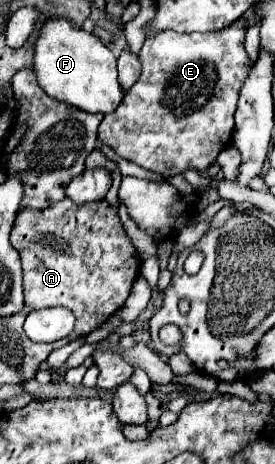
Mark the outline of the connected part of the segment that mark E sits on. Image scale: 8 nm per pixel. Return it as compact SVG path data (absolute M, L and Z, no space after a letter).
M238 19L224 31L208 35L160 31L154 37L148 37L140 51L140 79L126 91L120 107L114 113L104 115L98 127L98 137L102 139L102 143L110 145L120 157L152 173L158 173L164 179L174 177L188 167L198 169L206 177L206 171L214 163L216 155L230 145L238 93L252 67L244 51L244 35L246 27L242 19Z

